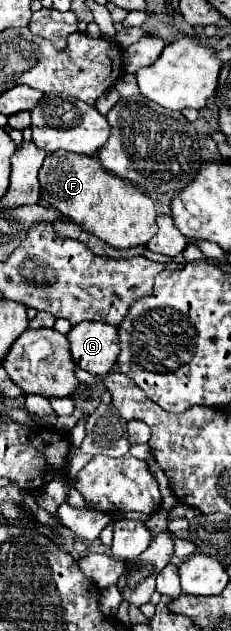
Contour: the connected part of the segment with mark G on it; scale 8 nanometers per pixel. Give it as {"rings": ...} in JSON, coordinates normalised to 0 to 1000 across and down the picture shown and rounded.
{"rings":[[[355,510],[286,529],[312,571],[407,596],[459,596],[519,561],[511,523],[485,513]]]}

